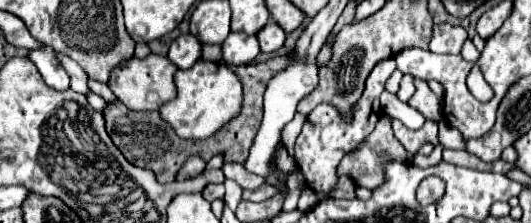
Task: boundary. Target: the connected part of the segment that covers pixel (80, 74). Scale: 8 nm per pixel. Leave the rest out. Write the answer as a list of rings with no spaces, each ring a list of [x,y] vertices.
[[[56,52],[56,58],[58,58],[58,64],[62,64],[62,68],[64,68],[64,70],[68,72],[68,76],[70,76],[70,88],[76,90],[76,92],[86,94],[86,92],[88,92],[88,86],[86,86],[88,76],[86,76],[86,72],[84,72],[74,60],[70,60],[70,56],[66,56],[66,54]]]

